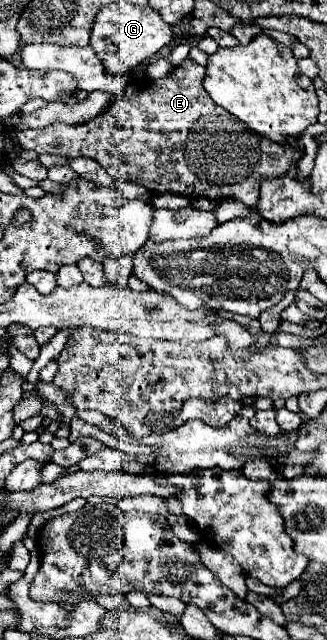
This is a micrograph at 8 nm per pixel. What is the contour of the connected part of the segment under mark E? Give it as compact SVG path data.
M185 59L181 65L163 79L131 79L123 93L113 99L113 103L95 119L83 125L51 123L43 129L25 129L17 131L17 139L23 149L33 149L37 153L65 155L69 159L89 157L95 159L115 181L129 181L143 185L151 193L175 193L189 199L205 197L213 203L223 199L235 199L245 205L259 203L259 185L267 179L283 177L291 165L303 157L293 145L277 145L267 137L249 129L243 121L229 115L207 97L203 89L203 77L207 75L205 67L193 59Z

